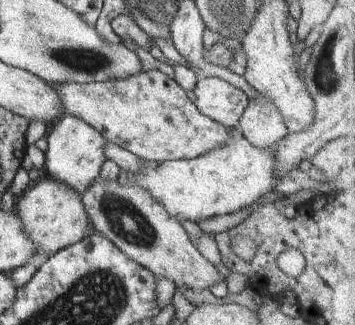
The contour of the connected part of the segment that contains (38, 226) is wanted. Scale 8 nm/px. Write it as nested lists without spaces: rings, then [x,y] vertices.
[[[44,174],[40,180],[31,183],[19,197],[17,215],[21,219],[27,237],[37,245],[39,254],[51,256],[60,249],[81,241],[88,232],[92,231],[82,195],[79,195],[75,189],[71,189],[69,185]]]

